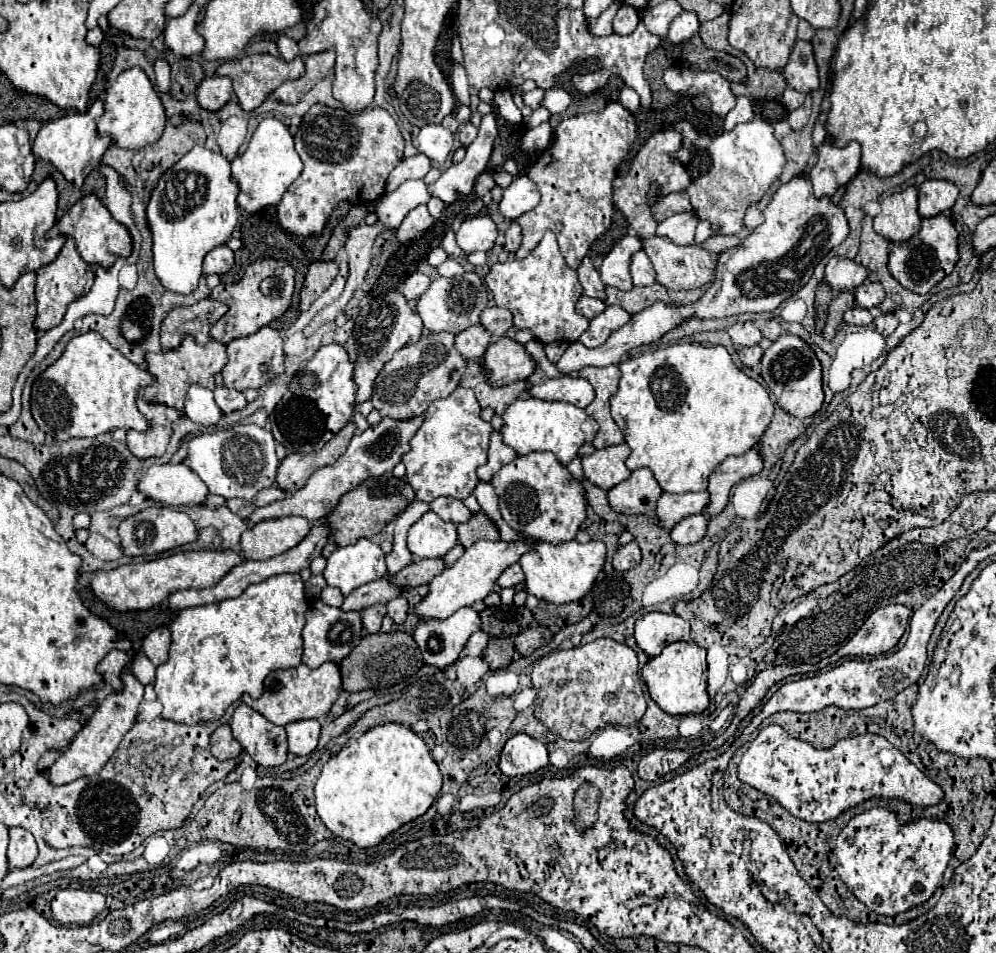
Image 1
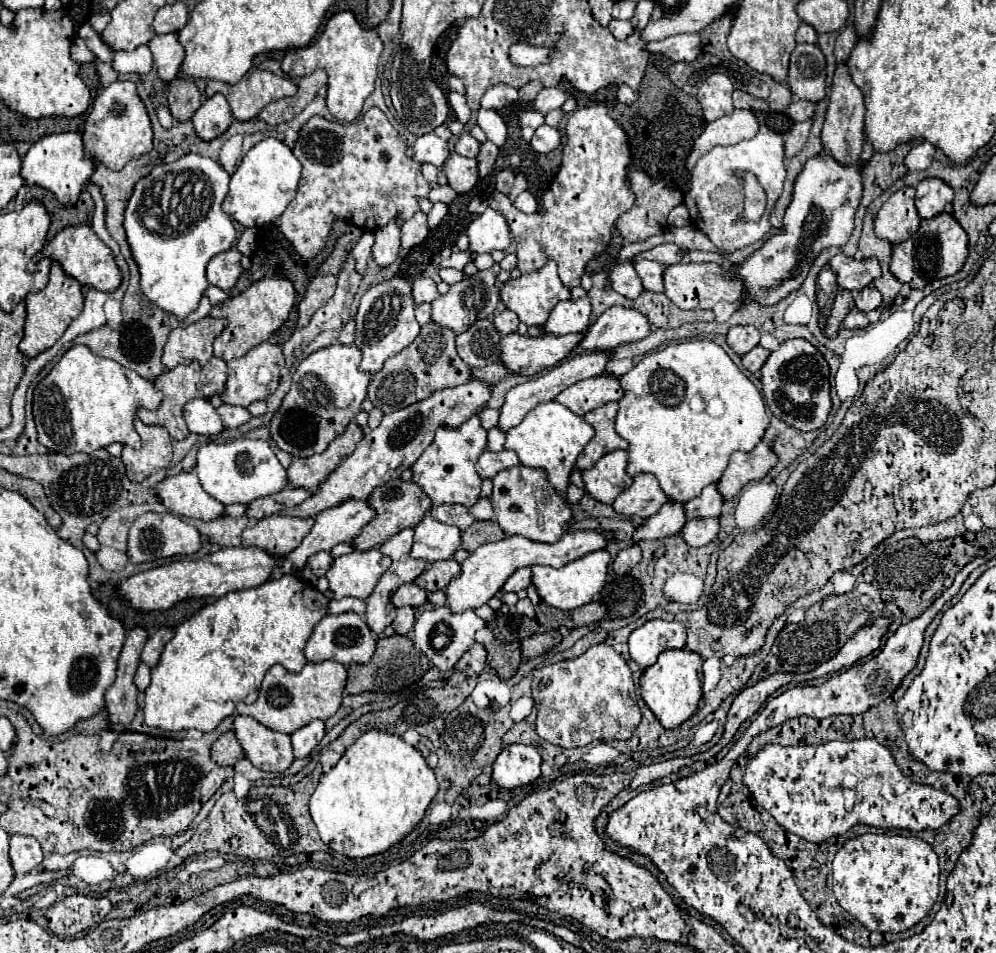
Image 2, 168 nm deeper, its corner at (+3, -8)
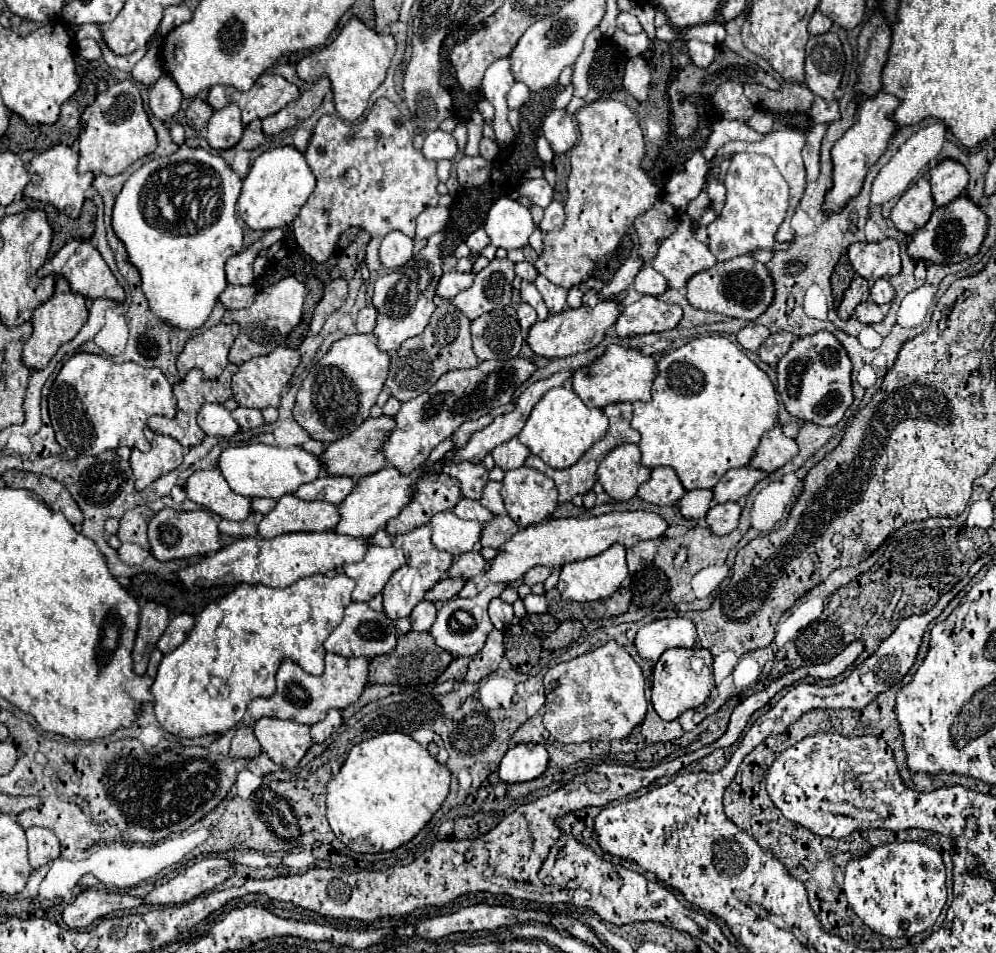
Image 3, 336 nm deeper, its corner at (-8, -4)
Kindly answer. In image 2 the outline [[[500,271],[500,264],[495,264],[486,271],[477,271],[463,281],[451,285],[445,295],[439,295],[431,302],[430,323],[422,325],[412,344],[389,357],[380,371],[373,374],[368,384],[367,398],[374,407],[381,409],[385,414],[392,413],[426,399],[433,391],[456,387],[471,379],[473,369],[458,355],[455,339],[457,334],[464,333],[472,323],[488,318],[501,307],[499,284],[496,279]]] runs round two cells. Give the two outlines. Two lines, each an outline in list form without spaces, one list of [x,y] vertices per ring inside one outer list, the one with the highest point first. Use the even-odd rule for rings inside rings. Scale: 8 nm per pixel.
[[[495,264],[486,271],[477,271],[474,275],[464,278],[463,281],[451,285],[445,295],[439,295],[431,302],[431,319],[443,327],[449,327],[454,333],[460,334],[478,319],[486,319],[493,315],[495,310],[501,307],[499,284],[496,279],[500,271],[500,264]]]
[[[434,320],[422,325],[412,344],[389,357],[380,371],[373,374],[367,388],[368,400],[374,407],[388,414],[426,399],[433,391],[466,383],[473,376],[473,369],[458,355],[456,337],[457,333],[452,329],[443,327]]]

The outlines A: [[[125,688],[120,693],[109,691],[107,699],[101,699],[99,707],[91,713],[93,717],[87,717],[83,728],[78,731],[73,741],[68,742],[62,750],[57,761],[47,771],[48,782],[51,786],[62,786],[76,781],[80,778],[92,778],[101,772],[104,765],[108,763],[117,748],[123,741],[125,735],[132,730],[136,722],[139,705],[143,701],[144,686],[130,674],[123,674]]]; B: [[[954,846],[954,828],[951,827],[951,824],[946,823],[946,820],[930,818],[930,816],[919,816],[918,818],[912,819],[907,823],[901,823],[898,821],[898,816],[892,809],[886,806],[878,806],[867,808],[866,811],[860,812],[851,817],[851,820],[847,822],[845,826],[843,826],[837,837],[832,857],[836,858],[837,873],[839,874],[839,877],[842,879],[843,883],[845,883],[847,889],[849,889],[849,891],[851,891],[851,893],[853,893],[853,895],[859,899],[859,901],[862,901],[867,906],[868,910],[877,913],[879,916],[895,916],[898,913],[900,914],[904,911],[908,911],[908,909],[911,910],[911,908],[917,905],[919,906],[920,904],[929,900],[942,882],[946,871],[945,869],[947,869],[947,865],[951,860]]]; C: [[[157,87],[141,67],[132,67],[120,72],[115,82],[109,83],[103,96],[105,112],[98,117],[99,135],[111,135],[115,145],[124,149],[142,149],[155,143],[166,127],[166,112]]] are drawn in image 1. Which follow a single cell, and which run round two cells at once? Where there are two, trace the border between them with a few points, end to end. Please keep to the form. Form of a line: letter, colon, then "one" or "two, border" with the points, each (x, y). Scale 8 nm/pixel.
A: one
B: one
C: one

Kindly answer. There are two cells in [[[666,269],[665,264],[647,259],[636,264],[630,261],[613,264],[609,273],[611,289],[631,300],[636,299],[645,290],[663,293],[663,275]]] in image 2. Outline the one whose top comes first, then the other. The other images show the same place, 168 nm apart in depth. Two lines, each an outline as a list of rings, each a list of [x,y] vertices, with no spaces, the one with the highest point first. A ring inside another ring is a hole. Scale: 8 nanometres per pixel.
[[[643,259],[634,264],[635,271],[642,279],[643,287],[646,291],[663,293],[665,286],[663,282],[664,270],[667,266],[658,261]]]
[[[630,261],[613,264],[609,273],[609,281],[611,281],[612,290],[631,300],[636,299],[645,291],[642,279]]]

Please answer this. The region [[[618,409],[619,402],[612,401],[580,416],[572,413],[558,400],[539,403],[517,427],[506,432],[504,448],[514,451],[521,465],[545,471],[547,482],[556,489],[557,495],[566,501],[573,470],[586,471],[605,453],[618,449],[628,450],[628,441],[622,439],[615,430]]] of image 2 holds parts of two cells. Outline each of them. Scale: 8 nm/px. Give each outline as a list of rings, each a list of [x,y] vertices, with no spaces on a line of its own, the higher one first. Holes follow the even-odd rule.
[[[552,400],[536,405],[517,427],[509,429],[505,434],[504,448],[514,451],[521,465],[545,471],[547,482],[566,501],[570,474],[576,458],[595,433],[594,427],[586,423],[583,416],[572,413],[558,400]]]
[[[612,401],[583,415],[584,421],[594,427],[596,433],[576,458],[573,470],[583,472],[596,464],[605,453],[628,450],[629,443],[622,439],[615,430],[616,414],[619,402]]]

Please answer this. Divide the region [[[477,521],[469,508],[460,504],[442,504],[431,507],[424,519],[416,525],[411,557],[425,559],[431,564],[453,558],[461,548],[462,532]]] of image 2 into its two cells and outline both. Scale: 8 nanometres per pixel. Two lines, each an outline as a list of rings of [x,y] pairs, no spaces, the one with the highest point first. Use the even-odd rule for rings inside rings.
[[[460,504],[437,505],[437,507],[431,507],[428,514],[432,515],[434,519],[441,523],[458,527],[461,532],[466,531],[468,527],[471,527],[474,521],[477,521],[475,517],[469,513],[469,508]]]
[[[428,514],[414,528],[411,557],[431,564],[453,558],[461,548],[462,532],[454,525],[441,523]]]

